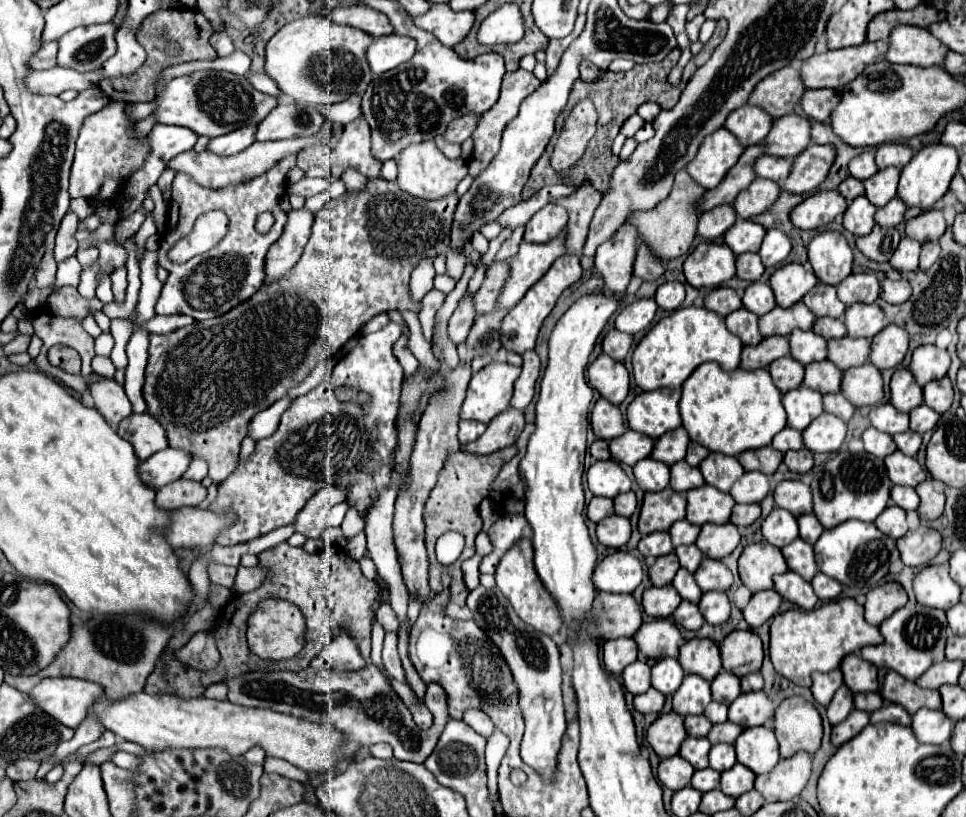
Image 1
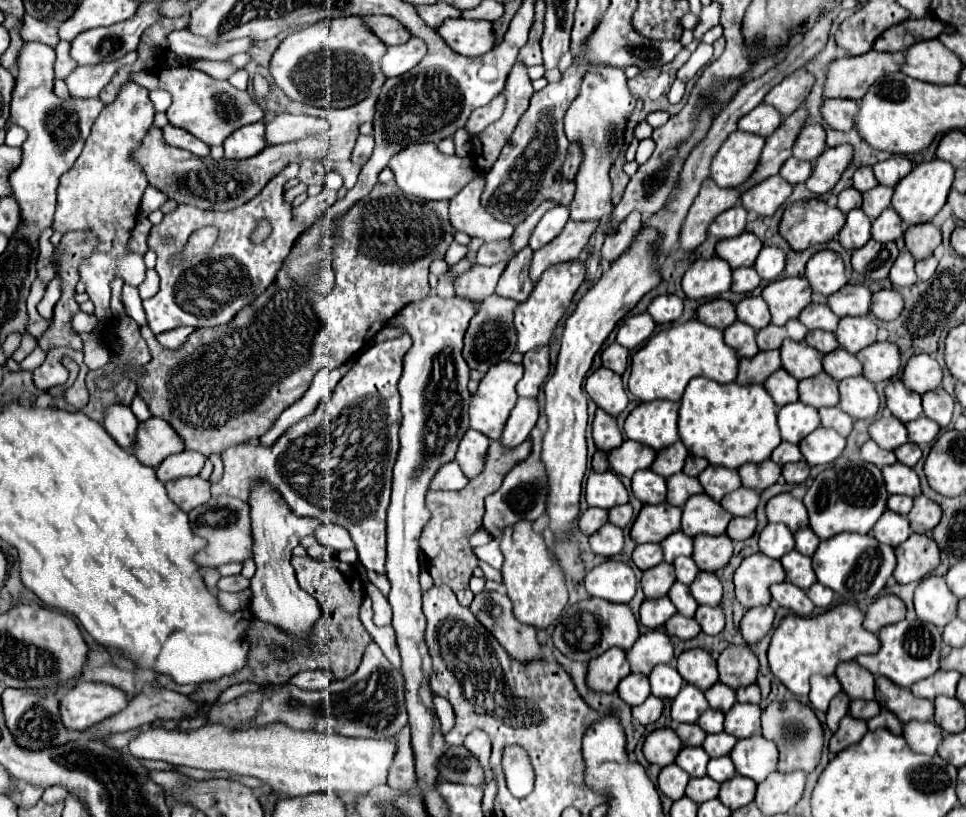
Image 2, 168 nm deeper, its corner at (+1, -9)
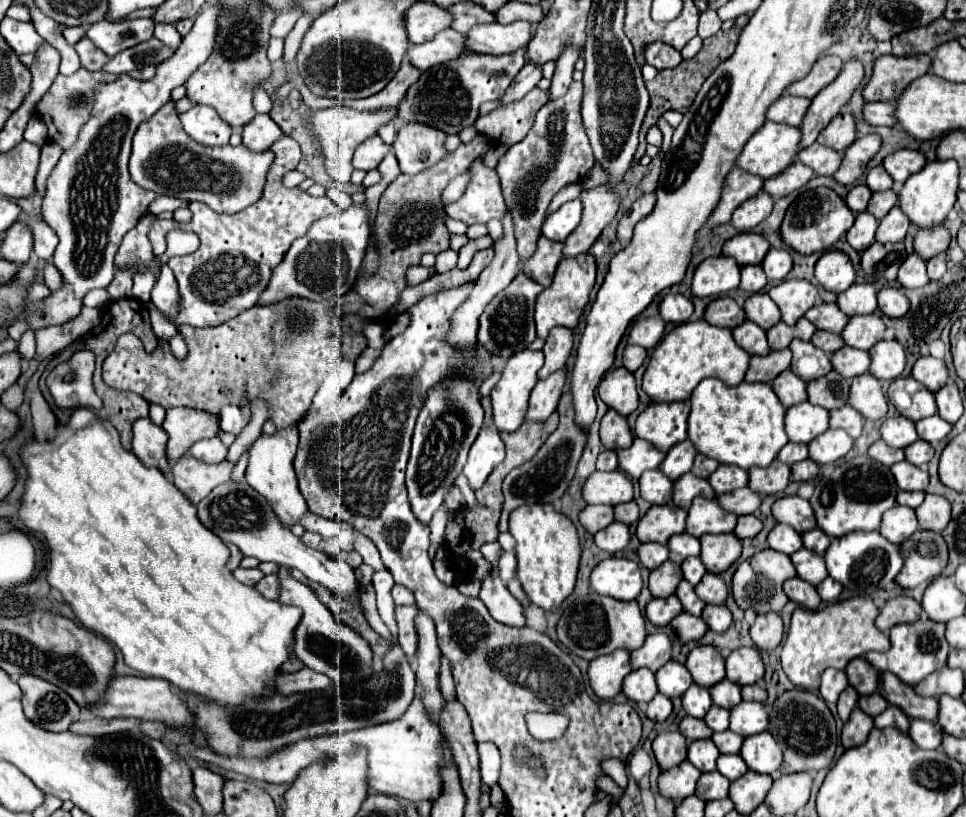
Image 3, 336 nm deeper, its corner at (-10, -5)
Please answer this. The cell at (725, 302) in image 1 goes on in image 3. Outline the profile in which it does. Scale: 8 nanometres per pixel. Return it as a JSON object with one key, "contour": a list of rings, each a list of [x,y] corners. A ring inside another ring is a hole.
{"contour":[[[716,298],[708,304],[706,314],[704,314],[706,322],[714,324],[714,326],[722,326],[722,328],[734,328],[738,324],[744,322],[744,310],[736,304],[736,300],[732,298]]]}

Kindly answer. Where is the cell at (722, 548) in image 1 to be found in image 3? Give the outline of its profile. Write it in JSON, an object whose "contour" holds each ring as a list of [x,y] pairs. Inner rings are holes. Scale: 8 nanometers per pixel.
{"contour":[[[706,534],[700,538],[700,544],[700,560],[712,574],[722,574],[738,560],[742,552],[742,542],[734,534]]]}

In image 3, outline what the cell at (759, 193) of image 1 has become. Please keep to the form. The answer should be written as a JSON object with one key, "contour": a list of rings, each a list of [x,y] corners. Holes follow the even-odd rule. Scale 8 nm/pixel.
{"contour":[[[794,162],[786,170],[782,170],[778,176],[768,178],[764,182],[764,188],[762,190],[768,192],[774,198],[782,198],[782,196],[788,196],[794,190],[802,188],[812,176],[814,176],[814,172],[808,166],[804,166],[800,162]]]}

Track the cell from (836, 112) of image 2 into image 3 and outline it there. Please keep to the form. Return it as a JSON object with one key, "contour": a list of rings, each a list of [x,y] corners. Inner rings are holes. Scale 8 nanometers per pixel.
{"contour":[[[866,102],[862,108],[862,118],[870,126],[896,126],[892,102]]]}

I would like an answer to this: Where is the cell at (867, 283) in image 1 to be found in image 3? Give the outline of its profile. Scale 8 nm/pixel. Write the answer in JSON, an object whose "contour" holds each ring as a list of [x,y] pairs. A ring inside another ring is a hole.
{"contour":[[[852,284],[846,292],[838,294],[838,306],[844,314],[872,314],[876,306],[876,288],[872,284]]]}

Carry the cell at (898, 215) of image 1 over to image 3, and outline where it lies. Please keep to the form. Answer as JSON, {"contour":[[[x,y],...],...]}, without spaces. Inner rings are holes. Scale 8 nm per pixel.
{"contour":[[[894,206],[880,220],[880,226],[878,226],[878,232],[876,232],[876,242],[882,242],[882,244],[900,242],[900,240],[904,240],[906,232],[908,232],[908,226],[910,226],[908,216],[898,206]]]}

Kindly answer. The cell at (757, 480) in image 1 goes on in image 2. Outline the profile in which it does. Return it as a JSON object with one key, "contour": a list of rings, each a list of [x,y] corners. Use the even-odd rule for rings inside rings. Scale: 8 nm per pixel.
{"contour":[[[737,488],[735,492],[723,496],[719,502],[731,516],[753,516],[757,504],[759,504],[759,492],[751,488]]]}

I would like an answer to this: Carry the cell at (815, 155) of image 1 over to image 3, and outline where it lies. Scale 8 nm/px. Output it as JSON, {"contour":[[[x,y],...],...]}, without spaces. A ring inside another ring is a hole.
{"contour":[[[868,134],[862,138],[856,138],[844,152],[842,152],[842,164],[838,172],[832,176],[838,184],[852,184],[856,178],[862,176],[868,160],[878,152],[880,138],[876,134]]]}

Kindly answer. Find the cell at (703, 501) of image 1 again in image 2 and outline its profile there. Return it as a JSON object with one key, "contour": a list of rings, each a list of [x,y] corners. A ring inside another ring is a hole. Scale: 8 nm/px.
{"contour":[[[695,494],[683,506],[681,530],[691,538],[697,534],[719,536],[725,534],[729,520],[731,514],[725,512],[719,502],[711,500],[707,494]]]}

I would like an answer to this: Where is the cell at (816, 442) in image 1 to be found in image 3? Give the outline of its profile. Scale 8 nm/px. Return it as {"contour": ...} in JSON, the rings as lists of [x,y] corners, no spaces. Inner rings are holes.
{"contour":[[[828,428],[824,434],[816,436],[808,444],[810,458],[816,464],[832,464],[832,462],[844,458],[850,452],[852,444],[854,444],[854,438],[848,432]]]}

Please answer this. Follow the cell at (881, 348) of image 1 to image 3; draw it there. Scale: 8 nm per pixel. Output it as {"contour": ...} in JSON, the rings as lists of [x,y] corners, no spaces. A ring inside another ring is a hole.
{"contour":[[[882,340],[870,348],[870,374],[878,380],[894,380],[904,372],[906,354],[898,340]]]}

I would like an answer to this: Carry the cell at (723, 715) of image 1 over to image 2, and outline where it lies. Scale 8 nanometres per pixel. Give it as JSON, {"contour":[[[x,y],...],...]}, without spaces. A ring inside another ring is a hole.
{"contour":[[[709,708],[709,710],[705,710],[705,712],[699,716],[697,724],[699,724],[707,734],[723,732],[723,712],[717,712],[717,710]]]}

